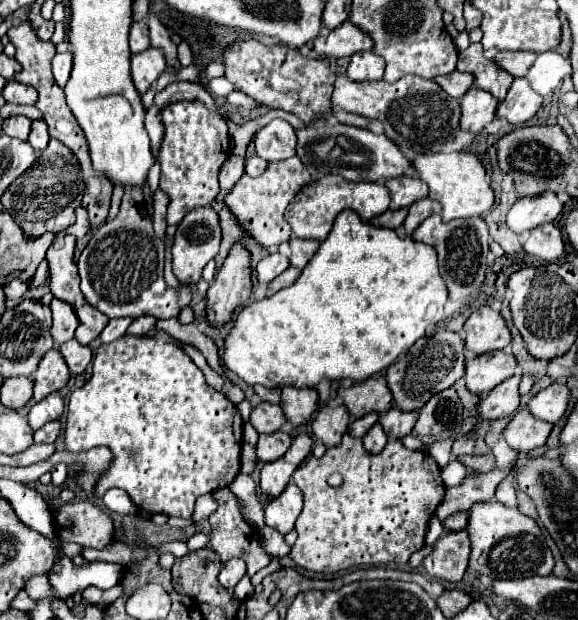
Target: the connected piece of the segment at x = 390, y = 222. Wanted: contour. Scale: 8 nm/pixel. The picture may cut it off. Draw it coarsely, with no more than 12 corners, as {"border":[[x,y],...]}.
{"border":[[398,209],[374,217],[376,227],[398,229],[408,209]]}

